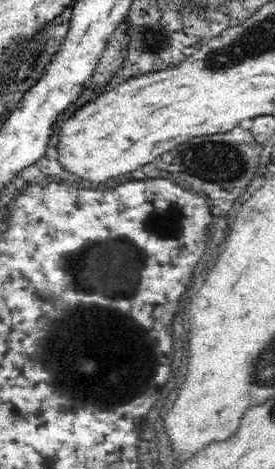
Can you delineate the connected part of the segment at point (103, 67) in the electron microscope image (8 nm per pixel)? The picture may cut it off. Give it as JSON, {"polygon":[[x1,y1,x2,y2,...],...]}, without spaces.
{"polygon":[[126,18,119,22,119,26,115,28,115,32,111,34,109,42,105,44,105,50,101,52,99,58,98,68,95,68,95,73,91,74,89,78,88,87,93,86,107,86,107,80,113,78,115,70,119,70,119,66,123,66,121,62,127,54,127,23]]}

